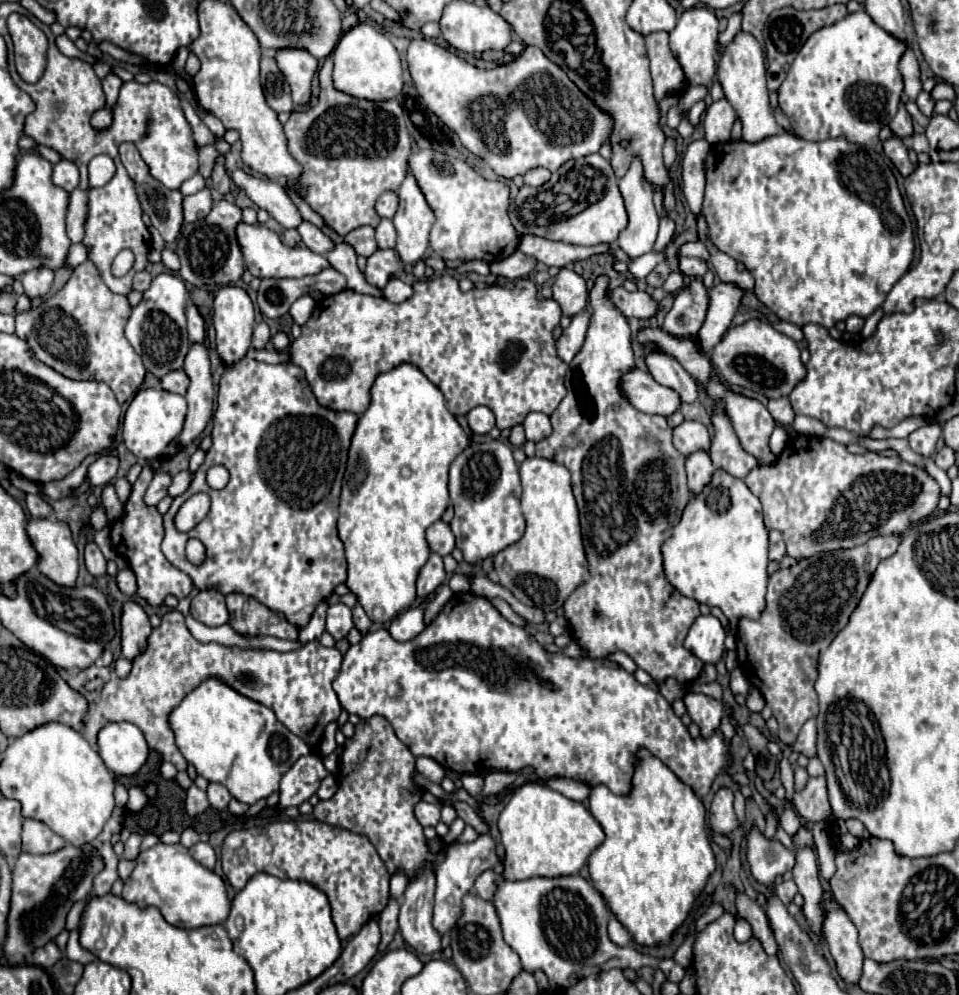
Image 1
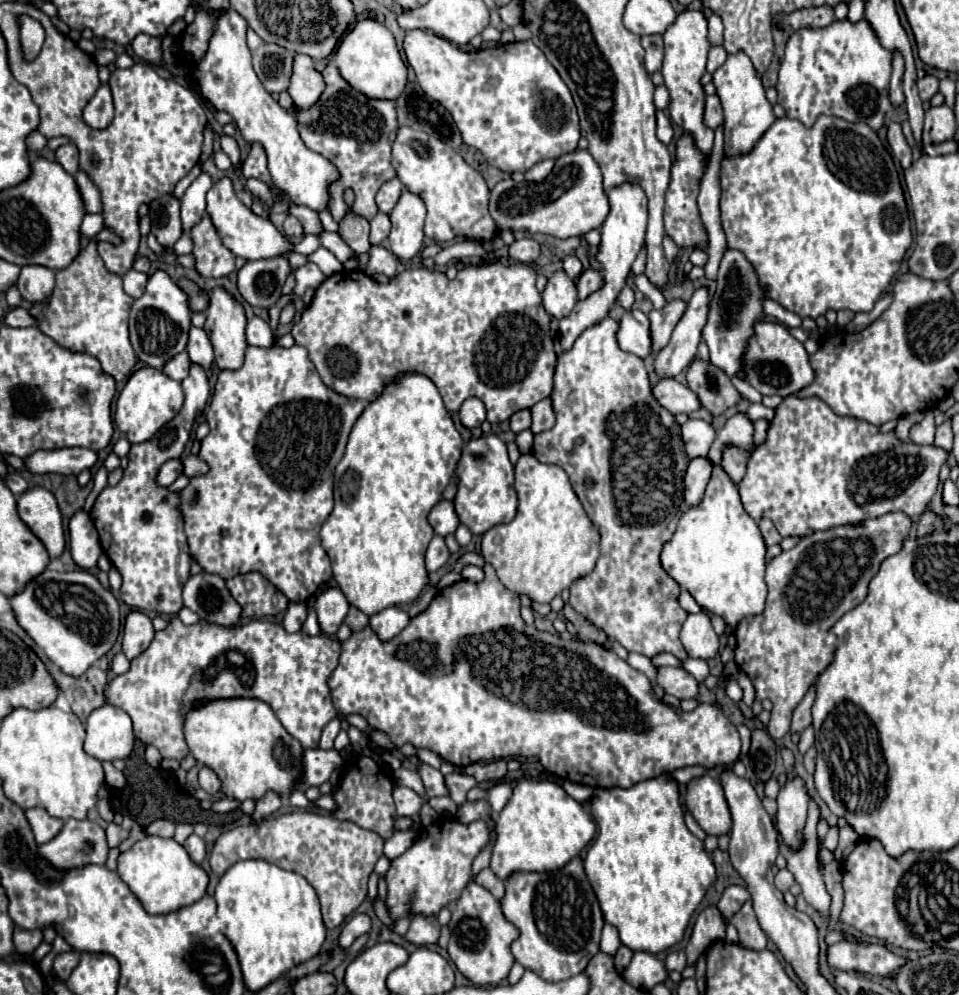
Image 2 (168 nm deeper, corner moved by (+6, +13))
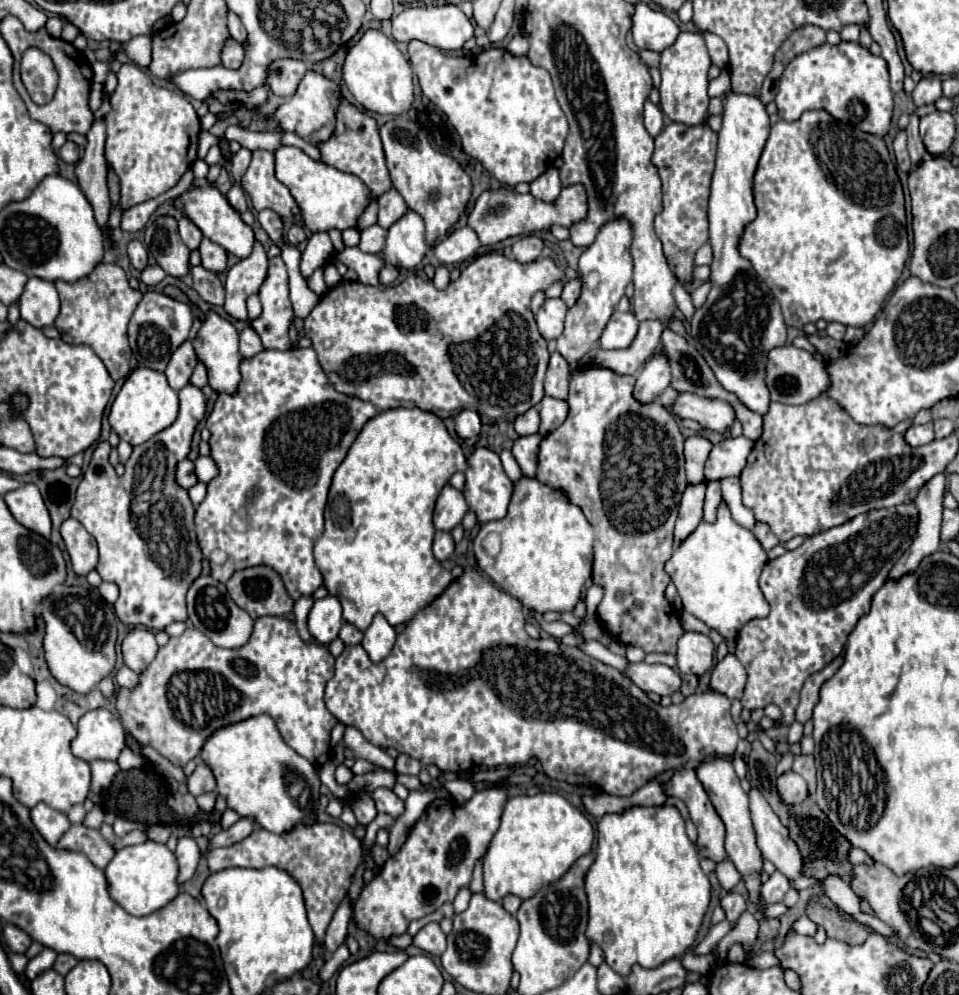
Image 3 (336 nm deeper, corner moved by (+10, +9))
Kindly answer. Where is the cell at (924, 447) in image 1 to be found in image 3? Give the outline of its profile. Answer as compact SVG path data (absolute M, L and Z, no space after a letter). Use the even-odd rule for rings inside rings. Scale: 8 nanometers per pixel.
M928 422L928 424L920 424L920 426L912 426L912 428L908 428L906 430L906 442L910 444L910 446L924 446L924 444L930 444L932 440L934 440L934 430L932 430L932 422Z

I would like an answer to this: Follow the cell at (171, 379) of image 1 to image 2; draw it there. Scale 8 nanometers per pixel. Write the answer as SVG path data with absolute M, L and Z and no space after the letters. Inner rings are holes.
M180 352L178 356L174 356L172 360L168 360L162 368L162 372L166 376L170 376L176 382L182 382L188 376L188 368L190 368L190 358L188 352Z

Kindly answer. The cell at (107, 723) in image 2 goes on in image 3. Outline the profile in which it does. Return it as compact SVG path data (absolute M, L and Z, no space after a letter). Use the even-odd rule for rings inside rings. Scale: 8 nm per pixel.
M106 708L86 712L76 726L78 734L70 742L72 754L92 762L92 760L116 760L124 742L124 728L120 720Z

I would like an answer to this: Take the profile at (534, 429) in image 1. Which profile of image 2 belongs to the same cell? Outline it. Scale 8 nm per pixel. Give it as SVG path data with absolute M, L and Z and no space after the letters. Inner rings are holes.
M550 398L540 400L536 406L530 408L530 412L532 412L532 426L530 426L530 430L534 434L544 432L544 430L550 430L554 426L554 422L556 422L556 416L554 416Z

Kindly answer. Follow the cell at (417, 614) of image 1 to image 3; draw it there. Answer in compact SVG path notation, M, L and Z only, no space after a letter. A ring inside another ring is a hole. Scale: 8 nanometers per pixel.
M378 614L372 624L368 626L368 630L364 632L364 640L362 640L362 648L366 650L368 658L372 662L380 662L384 660L392 646L394 646L394 640L396 640L396 632L392 626L388 626L386 618L382 614Z

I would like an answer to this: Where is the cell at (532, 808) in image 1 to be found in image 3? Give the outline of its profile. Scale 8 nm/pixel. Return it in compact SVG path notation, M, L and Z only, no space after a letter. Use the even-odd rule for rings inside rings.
M540 792L536 796L510 798L500 828L482 858L486 898L494 902L500 902L506 894L520 896L522 900L532 898L540 888L558 882L580 856L590 852L592 842L592 824L560 794Z

